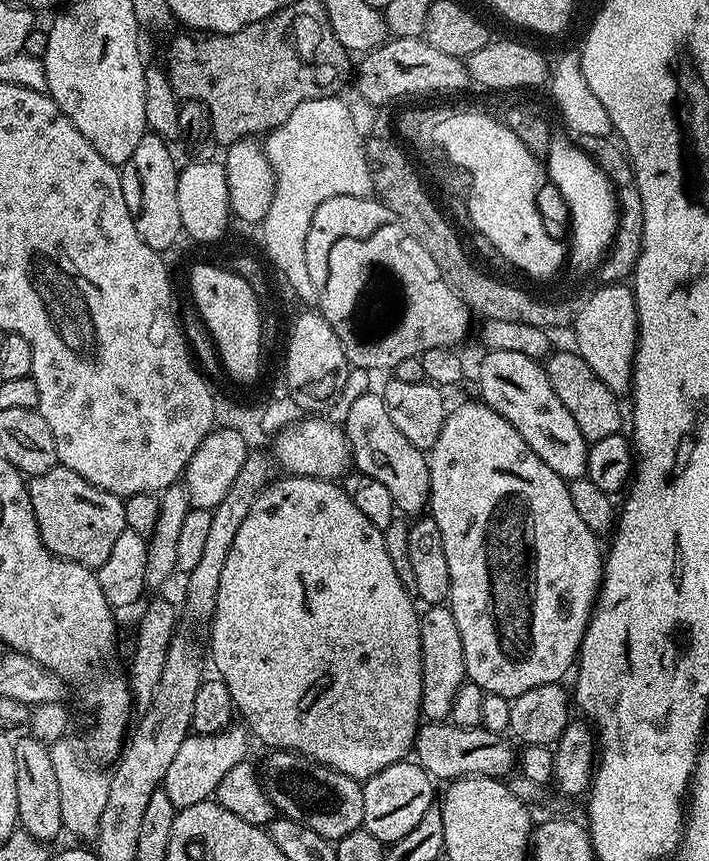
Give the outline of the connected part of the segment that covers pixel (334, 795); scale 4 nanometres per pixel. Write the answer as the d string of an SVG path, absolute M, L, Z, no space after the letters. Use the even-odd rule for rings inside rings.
M272 750L267 755L264 761L259 761L258 771L262 786L279 815L302 822L302 826L310 826L310 830L333 842L363 825L361 781L316 760L307 760L297 752Z

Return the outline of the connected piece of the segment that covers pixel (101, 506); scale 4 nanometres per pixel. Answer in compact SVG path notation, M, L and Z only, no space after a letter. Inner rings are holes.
M63 466L31 477L27 485L30 506L34 510L38 534L44 545L55 556L61 556L64 560L78 562L93 570L100 568L102 562L106 562L106 557L110 555L118 534L126 531L124 500L86 482L82 474L74 474L74 470Z

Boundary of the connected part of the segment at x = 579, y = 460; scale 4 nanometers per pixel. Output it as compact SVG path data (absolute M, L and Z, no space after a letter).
M514 350L485 351L480 360L480 396L479 399L493 408L558 474L563 480L577 480L588 475L589 441L582 438L582 430L578 430L574 418L570 418L570 410L562 406L562 398L554 394L554 386L550 386L550 378L546 374L544 364L534 358L526 358L526 354L514 354Z

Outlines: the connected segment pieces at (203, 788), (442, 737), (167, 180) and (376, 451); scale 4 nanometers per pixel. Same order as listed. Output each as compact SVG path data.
M229 726L223 732L216 732L212 736L190 734L186 738L186 742L182 742L177 756L166 769L166 778L162 785L166 798L170 798L170 802L174 802L177 810L186 806L194 806L194 802L202 802L215 797L218 782L222 782L222 778L226 778L226 774L229 770L234 770L234 766L243 764L249 759L250 733L247 727L236 727Z
M424 722L421 723L420 730L416 734L416 743L414 745L414 756L418 763L426 769L429 776L437 781L451 781L453 778L461 776L494 776L504 778L517 767L518 752L514 747L504 741L503 735L487 732L485 728L459 728L450 722Z
M146 134L142 138L142 142L138 142L138 147L135 148L134 154L130 154L130 158L120 168L120 177L122 178L122 194L126 197L126 210L130 210L130 218L134 218L134 230L138 230L138 238L142 238L142 242L146 242L146 246L150 246L156 252L164 254L167 253L167 248L175 242L176 239L181 239L184 227L182 226L182 214L178 214L178 163L172 157L169 141L165 140L163 136L155 134Z
M379 391L364 392L361 396L356 396L352 400L352 405L348 408L348 413L342 419L342 427L348 445L352 451L352 464L357 473L364 473L374 478L375 481L382 482L390 490L393 498L393 506L397 513L408 518L416 518L429 507L428 495L430 494L430 470L428 469L428 457L398 426L394 426L394 421L390 419L390 410L386 410L386 402Z

